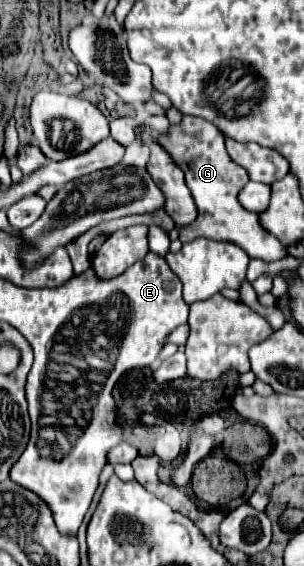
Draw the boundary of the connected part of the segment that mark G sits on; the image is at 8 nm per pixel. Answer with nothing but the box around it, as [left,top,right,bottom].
[159,115,287,261]

